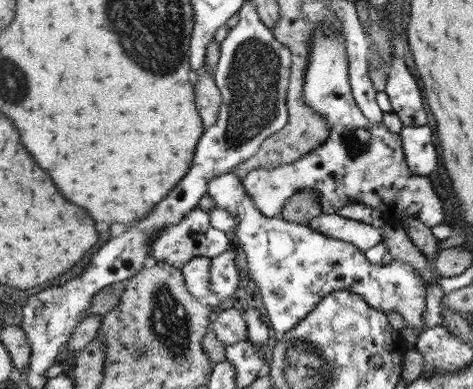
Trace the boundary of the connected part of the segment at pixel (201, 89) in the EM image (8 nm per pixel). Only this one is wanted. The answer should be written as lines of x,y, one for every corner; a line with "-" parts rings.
209,68
198,70
195,81
195,99
199,99
199,113
202,114
204,128
209,128
218,122
222,105
220,88
214,82
213,72

